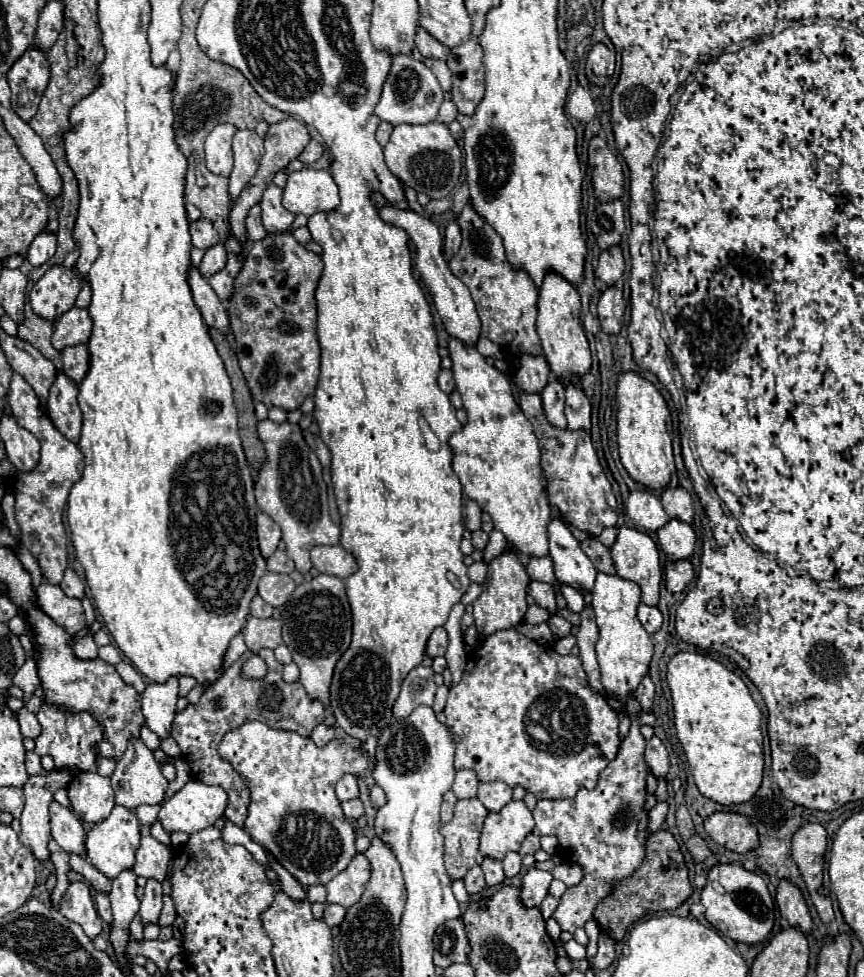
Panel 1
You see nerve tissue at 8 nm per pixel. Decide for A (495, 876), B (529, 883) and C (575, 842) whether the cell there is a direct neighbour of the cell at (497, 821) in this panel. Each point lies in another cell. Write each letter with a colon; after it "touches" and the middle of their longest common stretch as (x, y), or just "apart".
A: touches (492, 858)
B: apart
C: touches (533, 819)

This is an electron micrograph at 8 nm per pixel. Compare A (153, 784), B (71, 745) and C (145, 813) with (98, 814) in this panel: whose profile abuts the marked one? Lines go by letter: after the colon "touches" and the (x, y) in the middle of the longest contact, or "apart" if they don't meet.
A: touches (113, 790)
B: touches (87, 771)
C: apart

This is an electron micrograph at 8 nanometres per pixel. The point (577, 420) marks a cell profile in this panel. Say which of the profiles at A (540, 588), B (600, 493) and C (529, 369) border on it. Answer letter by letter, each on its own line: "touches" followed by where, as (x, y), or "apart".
A: apart
B: touches (577, 429)
C: apart

